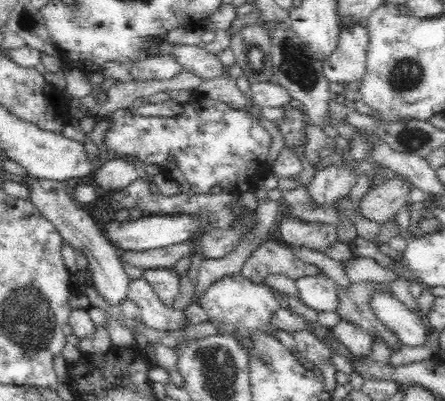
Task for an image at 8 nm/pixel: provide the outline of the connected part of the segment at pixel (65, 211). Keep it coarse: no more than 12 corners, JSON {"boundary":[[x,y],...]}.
{"boundary":[[29,176],[30,198],[61,240],[85,254],[92,286],[107,302],[130,281],[119,250],[66,182]]}

